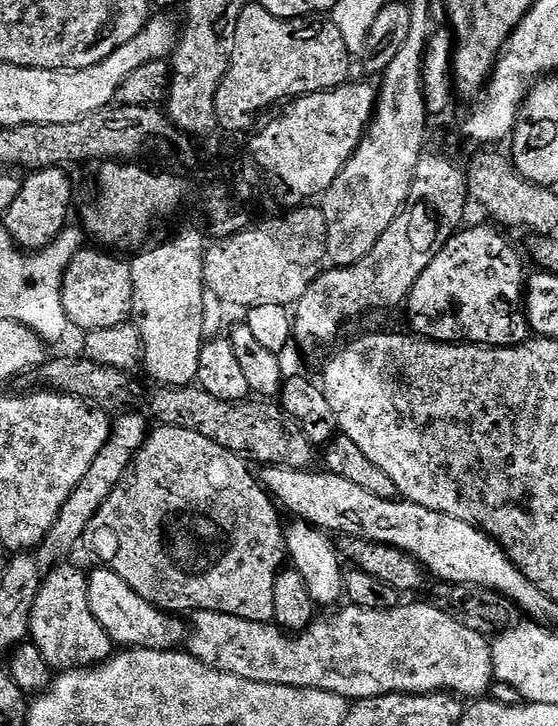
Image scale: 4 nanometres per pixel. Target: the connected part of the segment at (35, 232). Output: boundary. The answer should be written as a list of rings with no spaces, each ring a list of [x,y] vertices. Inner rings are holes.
[[[43,168],[41,172],[32,172],[23,177],[18,198],[14,198],[14,202],[10,202],[10,206],[2,213],[2,227],[8,232],[13,244],[24,250],[39,250],[49,247],[56,237],[65,231],[68,207],[72,204],[72,184],[66,173],[64,168]]]

